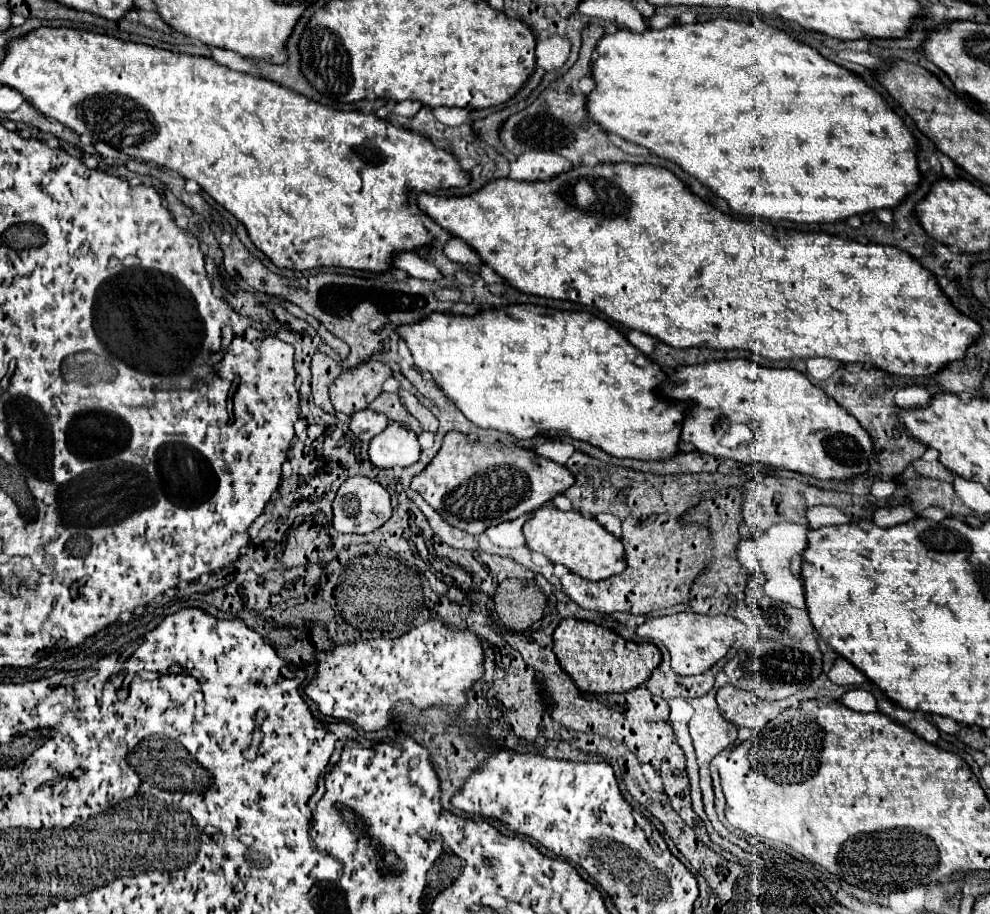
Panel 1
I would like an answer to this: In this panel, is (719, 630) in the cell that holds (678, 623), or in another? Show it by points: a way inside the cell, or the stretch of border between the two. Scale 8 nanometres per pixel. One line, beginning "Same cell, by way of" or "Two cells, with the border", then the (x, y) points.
Same cell, by way of (699, 629)

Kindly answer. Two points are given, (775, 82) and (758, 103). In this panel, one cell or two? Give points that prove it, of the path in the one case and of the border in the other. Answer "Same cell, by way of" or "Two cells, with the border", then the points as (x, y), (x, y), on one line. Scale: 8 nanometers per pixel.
Same cell, by way of (770, 103)

